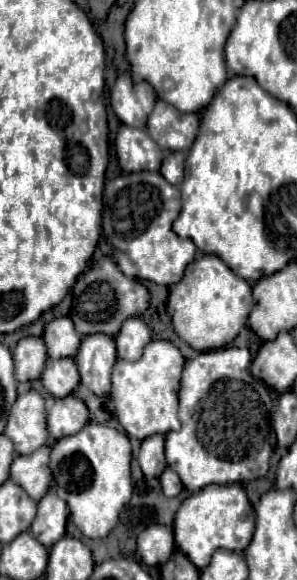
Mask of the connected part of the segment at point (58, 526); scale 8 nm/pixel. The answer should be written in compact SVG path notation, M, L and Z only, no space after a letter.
M49 490L41 500L37 508L37 516L31 524L31 534L47 548L51 548L59 538L65 536L65 524L69 518L67 504Z

